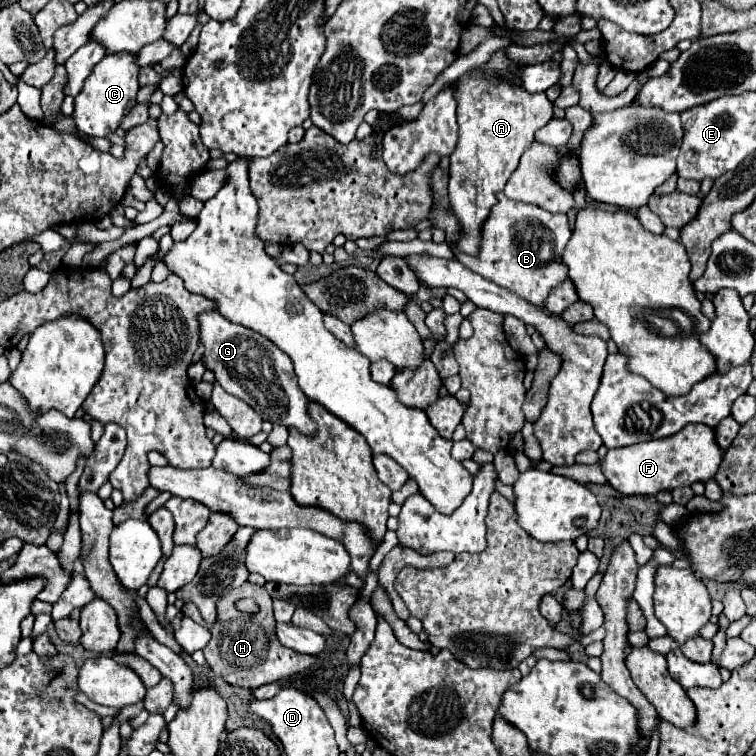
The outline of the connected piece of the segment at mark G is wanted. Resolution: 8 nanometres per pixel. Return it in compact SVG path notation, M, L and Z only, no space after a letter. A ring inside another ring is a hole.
M208 311L198 317L200 341L204 343L204 363L214 371L216 381L234 397L246 401L264 421L296 427L302 433L314 433L316 425L306 411L306 395L298 389L290 357L282 353L270 339L258 331L226 321L218 311Z

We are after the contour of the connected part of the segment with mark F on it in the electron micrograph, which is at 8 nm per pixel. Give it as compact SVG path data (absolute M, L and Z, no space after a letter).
M686 425L682 433L674 437L662 437L662 441L648 441L630 447L608 449L602 459L602 471L608 483L622 495L656 495L662 489L676 489L692 485L694 481L710 481L718 473L724 449L714 437L714 429L708 425Z

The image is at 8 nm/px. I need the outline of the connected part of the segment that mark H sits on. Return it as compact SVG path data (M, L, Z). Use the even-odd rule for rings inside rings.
M246 581L242 587L230 591L228 595L224 595L218 601L218 623L216 625L206 625L198 607L192 605L192 603L186 603L182 607L182 613L192 617L196 623L204 625L212 633L212 639L208 641L208 645L204 649L206 663L212 667L212 671L216 675L224 677L230 685L256 689L260 685L274 683L274 681L280 681L280 679L288 679L296 673L304 673L318 663L318 657L314 657L314 655L294 653L292 649L286 649L284 645L280 645L278 637L274 637L276 619L274 619L274 609L272 609L272 597L268 595L268 591L264 587L258 587L250 581ZM244 597L252 597L258 603L260 611L258 613L238 611L234 607L234 601L244 599Z

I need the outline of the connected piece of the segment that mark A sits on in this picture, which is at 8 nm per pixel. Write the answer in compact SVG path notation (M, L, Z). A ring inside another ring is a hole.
M500 49L496 51L490 61L482 67L478 67L476 71L470 71L466 75L462 75L458 79L458 89L456 89L456 99L458 99L458 145L456 151L450 155L450 181L448 181L448 203L450 209L454 213L454 217L460 223L460 239L452 243L452 247L460 253L468 253L468 255L478 255L480 249L480 241L482 241L482 225L486 221L486 217L490 215L490 209L496 203L496 193L500 193L506 185L506 181L510 179L510 175L514 173L514 169L518 167L518 161L522 157L522 153L532 145L534 141L534 133L544 127L550 119L552 119L552 101L546 97L546 93L528 93L518 85L512 85L510 81L506 81L502 75L508 69L514 69L516 65L512 65L506 59L506 53ZM480 71L490 73L494 79L486 81L482 79Z

